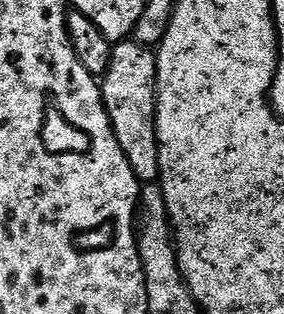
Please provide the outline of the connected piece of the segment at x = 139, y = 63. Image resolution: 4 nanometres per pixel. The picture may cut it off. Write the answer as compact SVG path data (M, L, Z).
M135 39L119 40L112 49L111 65L101 82L101 99L111 119L115 136L141 184L157 182L160 175L160 149L156 140L155 52Z

